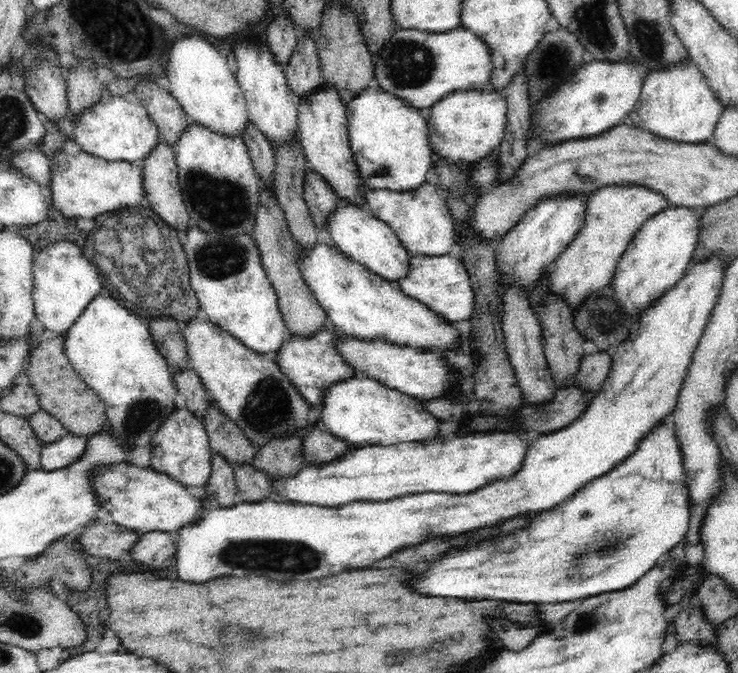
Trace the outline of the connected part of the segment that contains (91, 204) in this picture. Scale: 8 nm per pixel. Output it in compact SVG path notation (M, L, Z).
M60 152L52 156L50 194L52 203L66 218L92 218L126 206L142 206L146 196L142 164L125 161L106 161L80 152L76 156Z

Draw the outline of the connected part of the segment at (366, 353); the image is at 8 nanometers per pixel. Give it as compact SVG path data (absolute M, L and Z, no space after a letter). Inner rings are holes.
M341 333L335 339L335 348L344 357L349 366L358 374L373 378L384 386L408 394L422 402L430 398L439 398L451 387L451 367L442 360L442 355L436 351L425 350L425 347L402 346L401 343L389 342L386 338L348 338Z

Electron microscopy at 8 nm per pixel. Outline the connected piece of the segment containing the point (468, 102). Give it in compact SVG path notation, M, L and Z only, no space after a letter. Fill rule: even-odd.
M464 90L449 93L426 112L428 141L436 160L476 164L491 155L501 144L507 130L506 100L488 90Z

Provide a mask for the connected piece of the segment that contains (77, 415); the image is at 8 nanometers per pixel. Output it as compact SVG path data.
M63 336L47 341L35 342L25 374L29 385L38 395L42 411L54 415L65 429L74 436L88 437L99 433L105 427L105 402L91 389L76 370L70 365L65 353L65 338Z

